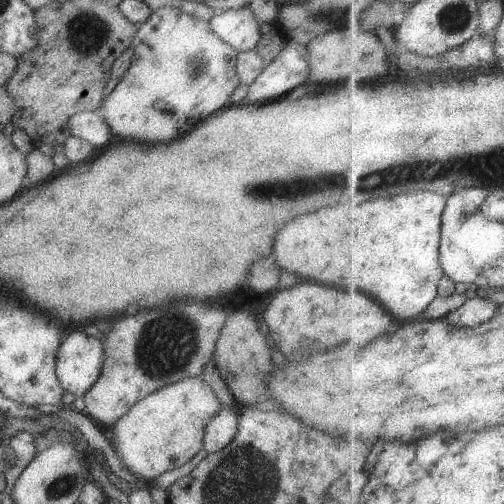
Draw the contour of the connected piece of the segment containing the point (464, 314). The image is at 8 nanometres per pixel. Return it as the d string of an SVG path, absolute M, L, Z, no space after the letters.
M478 295L470 299L469 302L466 302L464 306L458 308L450 316L446 316L443 320L446 324L458 326L458 328L479 326L495 318L500 307L500 304L490 302L490 300L481 298Z

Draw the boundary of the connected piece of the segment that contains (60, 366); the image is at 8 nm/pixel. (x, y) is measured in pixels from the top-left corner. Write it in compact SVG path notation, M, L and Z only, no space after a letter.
M82 330L66 333L63 342L60 344L56 360L56 377L65 392L72 393L77 397L84 397L86 392L100 378L102 364L104 363L104 346L99 337L91 337Z

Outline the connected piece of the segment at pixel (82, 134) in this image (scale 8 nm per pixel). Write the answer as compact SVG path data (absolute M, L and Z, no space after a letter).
M85 111L74 114L68 121L68 134L90 142L98 151L112 140L112 132L99 112Z

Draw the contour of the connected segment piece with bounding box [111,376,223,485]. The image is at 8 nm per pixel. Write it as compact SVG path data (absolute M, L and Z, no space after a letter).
M190 376L136 402L114 424L111 443L124 468L150 485L160 474L183 466L203 449L206 424L222 408L220 400L203 378Z

